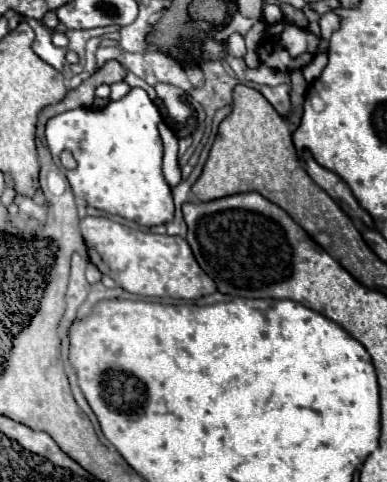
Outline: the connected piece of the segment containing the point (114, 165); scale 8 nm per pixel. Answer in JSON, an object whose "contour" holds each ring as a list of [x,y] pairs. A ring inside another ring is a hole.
{"contour":[[[133,88],[125,98],[117,100],[117,102],[109,102],[101,110],[77,108],[77,110],[69,110],[69,112],[63,112],[63,114],[51,118],[47,122],[45,140],[47,140],[47,146],[51,150],[53,162],[67,176],[75,196],[83,198],[89,206],[93,206],[97,210],[123,216],[123,218],[133,220],[141,226],[159,226],[159,224],[171,222],[173,220],[173,210],[175,210],[171,188],[165,182],[163,172],[161,172],[163,144],[161,144],[159,130],[157,130],[159,122],[161,122],[161,114],[159,114],[157,106],[149,100],[147,92],[141,90],[141,88]],[[63,150],[69,150],[73,154],[73,158],[77,162],[75,170],[67,170],[67,168],[61,166],[59,154]]]}

